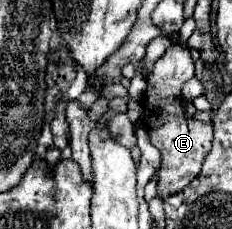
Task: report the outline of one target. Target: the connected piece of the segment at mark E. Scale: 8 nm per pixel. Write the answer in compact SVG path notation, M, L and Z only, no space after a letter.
M171 45L163 57L153 65L151 73L147 75L147 91L143 101L143 119L147 125L147 133L151 137L151 143L163 153L163 165L159 169L159 181L157 181L157 197L165 199L183 187L191 183L201 171L201 163L211 149L213 139L213 127L195 119L183 117L181 107L181 87L195 75L195 63L191 59L189 47L185 45Z

